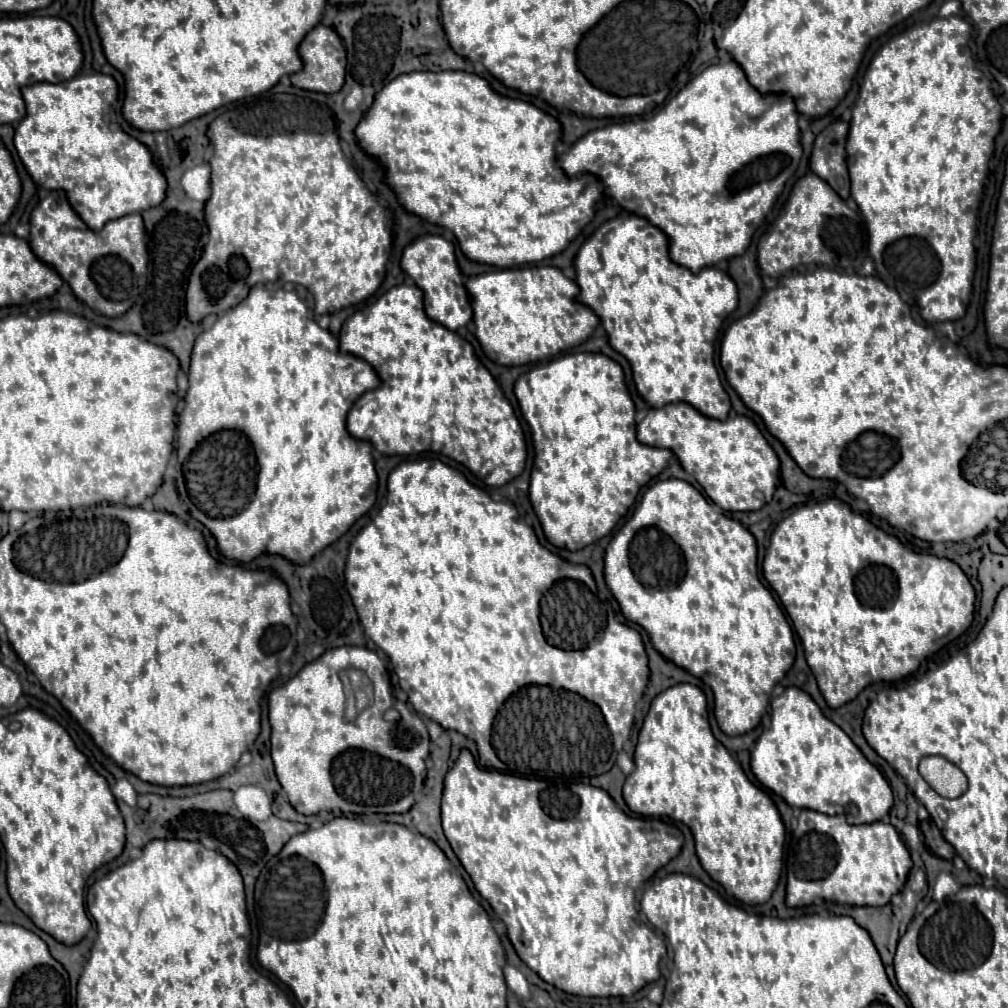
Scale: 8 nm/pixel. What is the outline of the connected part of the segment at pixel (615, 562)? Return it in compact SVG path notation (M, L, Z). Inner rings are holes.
M658 481L648 487L634 515L608 543L604 579L622 615L650 635L654 649L712 689L714 717L726 735L748 733L760 723L774 685L794 663L796 647L780 605L758 579L756 541L746 527L724 515L690 483Z

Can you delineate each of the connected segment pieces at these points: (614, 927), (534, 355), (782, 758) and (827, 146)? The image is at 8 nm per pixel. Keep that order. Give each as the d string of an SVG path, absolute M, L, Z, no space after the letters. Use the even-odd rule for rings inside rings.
M468 749L460 751L458 761L454 767L446 773L444 779L444 795L442 795L442 827L444 835L460 859L462 867L470 875L476 891L480 893L482 899L486 899L492 907L492 911L504 921L508 929L508 939L512 941L518 957L544 979L546 983L570 993L570 995L582 995L582 997L622 997L622 995L632 995L640 991L646 983L652 983L660 977L660 959L666 951L664 943L660 937L656 937L648 927L640 927L636 917L638 911L634 907L636 901L636 889L648 881L660 867L664 867L670 859L674 859L684 843L682 833L674 825L666 825L660 819L632 819L624 811L616 807L612 797L592 785L582 785L582 783L570 783L564 785L562 789L556 785L550 785L546 781L538 779L524 779L524 777L514 777L514 775L504 775L498 771L484 771L476 765L472 753Z
M526 265L503 268L465 279L472 303L476 339L486 357L500 365L526 365L556 357L580 345L600 323L598 317L576 301L578 285L552 266Z
M798 687L786 689L770 703L770 727L764 729L750 753L750 769L756 779L780 795L790 807L812 809L826 815L846 815L848 823L874 823L880 821L892 807L892 789L882 773L862 755L862 751L850 741L850 737L832 721L828 721L820 707L808 693Z
M834 121L830 123L814 141L814 149L810 155L810 169L830 183L842 199L850 197L850 181L848 181L848 169L844 161L844 143L848 135L848 123Z

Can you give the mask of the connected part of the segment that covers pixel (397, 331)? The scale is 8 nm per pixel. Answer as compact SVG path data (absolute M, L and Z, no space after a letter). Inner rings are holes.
M396 285L372 305L356 311L342 325L338 341L342 353L370 363L380 379L380 385L358 397L348 413L346 427L354 439L372 443L372 447L384 455L420 455L432 451L450 457L490 487L500 487L522 473L526 441L512 405L488 369L478 363L472 345L426 317L422 291L416 285Z

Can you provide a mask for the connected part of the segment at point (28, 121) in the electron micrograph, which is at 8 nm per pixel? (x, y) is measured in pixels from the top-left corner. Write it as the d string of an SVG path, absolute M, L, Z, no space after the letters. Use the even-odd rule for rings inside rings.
M80 73L58 85L36 83L24 87L22 97L26 103L26 117L18 123L14 133L14 147L22 165L36 185L50 191L64 191L70 207L92 231L100 231L108 219L140 213L164 199L166 179L154 165L152 155L142 143L128 137L116 121L112 103L118 99L118 85L112 77L102 73Z

